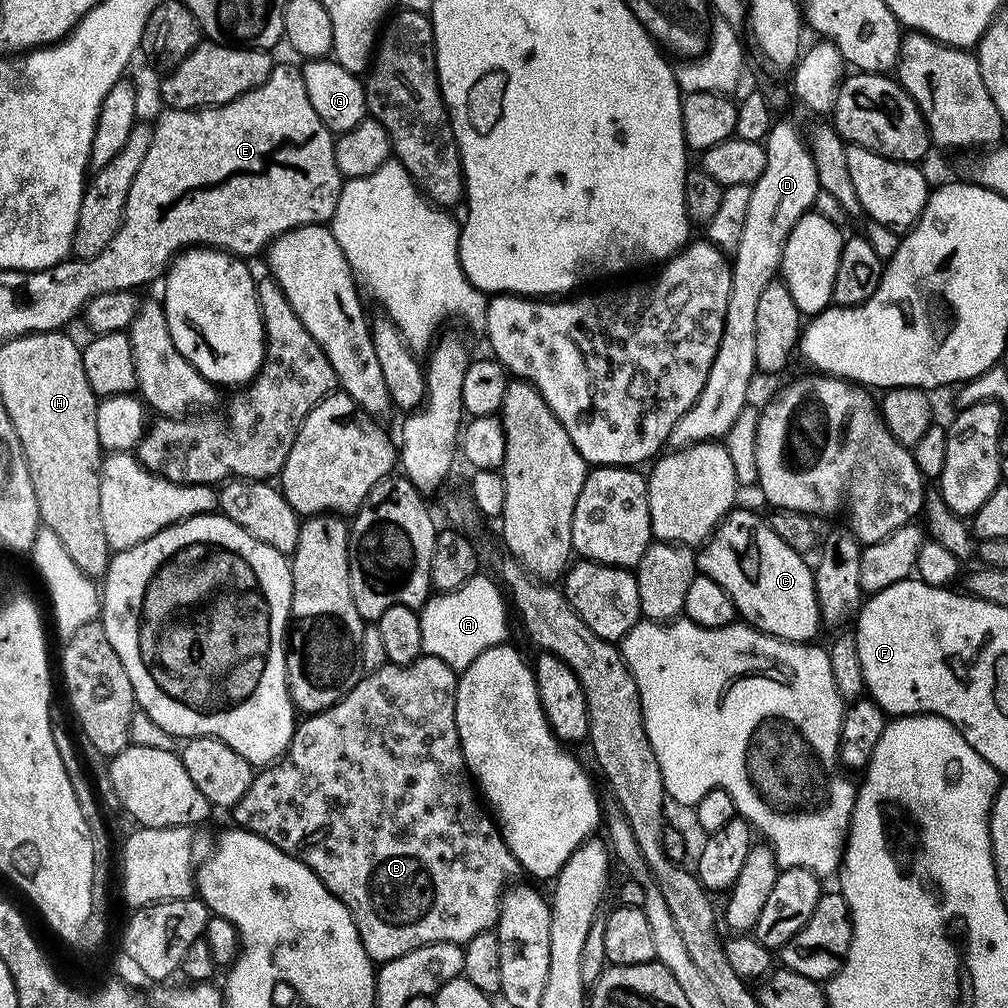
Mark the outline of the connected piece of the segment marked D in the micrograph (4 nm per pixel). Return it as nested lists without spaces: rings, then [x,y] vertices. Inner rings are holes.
[[[778,119],[771,125],[766,137],[766,170],[751,185],[749,206],[746,209],[745,226],[742,229],[742,238],[731,257],[732,281],[730,282],[730,302],[726,302],[726,322],[722,330],[722,342],[718,342],[718,354],[714,354],[714,362],[710,366],[710,374],[706,378],[706,386],[702,394],[682,414],[682,418],[672,427],[672,433],[667,443],[672,446],[687,446],[701,442],[712,442],[717,438],[724,438],[728,431],[736,424],[736,419],[744,412],[744,403],[748,400],[748,387],[752,384],[752,375],[757,375],[758,369],[754,358],[754,325],[758,315],[758,301],[762,290],[770,286],[772,280],[777,279],[780,272],[782,254],[786,246],[786,238],[790,230],[806,213],[813,211],[816,195],[821,191],[818,182],[818,170],[814,166],[812,149],[808,141],[788,120]]]

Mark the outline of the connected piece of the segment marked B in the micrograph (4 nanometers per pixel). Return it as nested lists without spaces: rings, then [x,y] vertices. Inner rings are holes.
[[[421,654],[417,660],[409,664],[384,663],[381,668],[361,675],[355,686],[336,704],[331,704],[325,712],[305,715],[297,723],[287,752],[279,760],[261,767],[253,775],[252,785],[230,812],[236,819],[233,820],[235,827],[242,828],[245,832],[253,832],[255,836],[263,836],[287,856],[301,860],[324,883],[326,890],[330,890],[332,896],[340,899],[342,906],[346,906],[346,910],[351,914],[362,946],[369,960],[373,962],[402,958],[410,950],[434,942],[450,942],[463,946],[470,938],[495,929],[500,918],[500,897],[506,891],[506,849],[495,819],[478,799],[477,785],[468,771],[467,762],[464,761],[456,721],[457,679],[457,669],[446,666],[446,662],[427,654]]]

